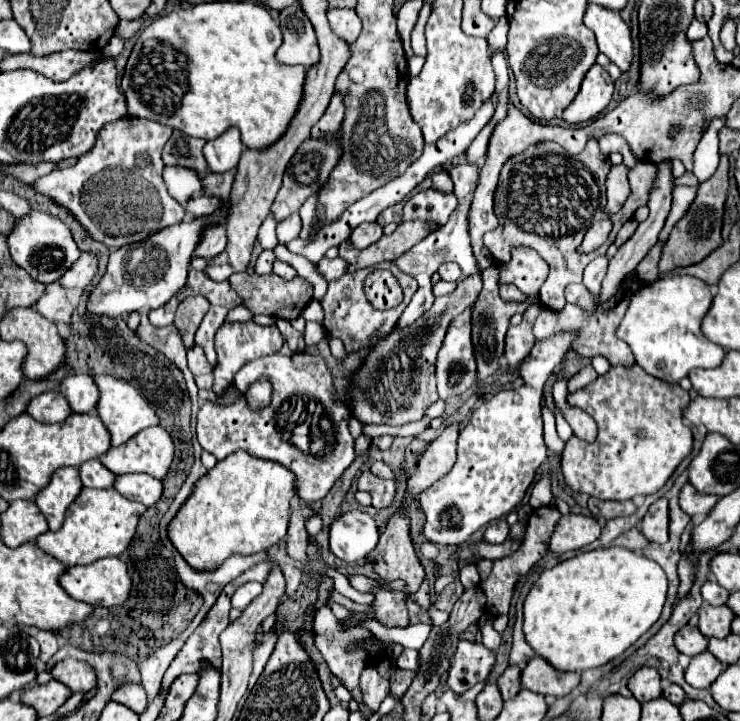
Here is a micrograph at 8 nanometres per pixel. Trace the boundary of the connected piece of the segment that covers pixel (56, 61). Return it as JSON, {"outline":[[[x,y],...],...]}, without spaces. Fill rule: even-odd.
{"outline":[[[65,50],[47,56],[33,56],[33,54],[9,54],[1,62],[1,72],[29,68],[35,70],[55,82],[69,80],[69,76],[77,74],[81,68],[91,66],[99,60],[97,52],[79,52],[79,50]]]}

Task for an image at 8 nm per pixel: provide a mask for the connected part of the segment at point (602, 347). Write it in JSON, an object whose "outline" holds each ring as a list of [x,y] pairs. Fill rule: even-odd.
{"outline":[[[637,276],[625,278],[625,280],[619,284],[617,294],[615,294],[611,300],[599,304],[593,312],[585,312],[585,310],[577,308],[575,304],[567,304],[561,312],[549,312],[549,310],[543,310],[543,312],[537,316],[535,326],[533,326],[535,338],[537,338],[537,340],[545,340],[545,338],[549,338],[551,334],[557,334],[557,332],[569,328],[569,330],[577,332],[577,338],[575,338],[573,344],[571,344],[571,350],[573,350],[575,354],[579,354],[579,356],[583,356],[583,358],[603,356],[603,358],[607,358],[609,364],[613,364],[613,366],[625,366],[625,368],[631,366],[631,368],[633,368],[633,366],[635,366],[633,354],[629,352],[627,344],[625,344],[623,340],[617,338],[615,330],[617,330],[617,324],[621,322],[621,318],[625,316],[625,310],[627,310],[627,306],[629,306],[631,296],[637,294],[643,286],[645,286],[645,284],[643,284]]]}

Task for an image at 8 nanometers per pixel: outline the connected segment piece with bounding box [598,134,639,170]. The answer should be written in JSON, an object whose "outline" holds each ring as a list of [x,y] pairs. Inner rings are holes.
{"outline":[[[606,134],[598,139],[600,150],[605,155],[613,152],[621,153],[624,158],[624,165],[630,170],[639,162],[627,144],[627,141],[617,134]]]}

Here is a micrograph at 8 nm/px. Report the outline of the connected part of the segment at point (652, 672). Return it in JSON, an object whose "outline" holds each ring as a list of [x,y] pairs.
{"outline":[[[641,668],[639,672],[633,674],[633,678],[629,680],[629,690],[631,694],[641,702],[649,702],[655,700],[657,696],[661,696],[661,686],[659,686],[659,672],[655,668]]]}

